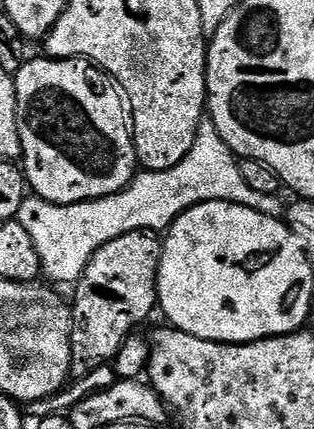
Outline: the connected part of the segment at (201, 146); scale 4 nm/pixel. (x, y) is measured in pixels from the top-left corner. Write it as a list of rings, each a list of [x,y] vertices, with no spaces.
[[[207,120],[200,125],[193,148],[172,170],[136,173],[130,186],[121,193],[94,198],[92,202],[62,206],[38,196],[27,196],[23,199],[17,221],[25,232],[29,232],[33,248],[37,248],[37,256],[43,265],[42,273],[48,274],[55,282],[74,284],[85,272],[97,248],[109,244],[109,240],[117,240],[117,236],[125,232],[166,231],[180,214],[199,202],[236,202],[270,218],[282,219],[287,213],[288,203],[281,199],[279,194],[253,192],[253,188],[245,184],[236,155],[216,132],[215,125]]]

